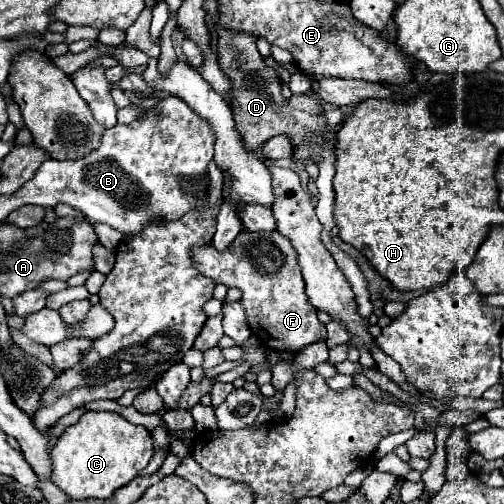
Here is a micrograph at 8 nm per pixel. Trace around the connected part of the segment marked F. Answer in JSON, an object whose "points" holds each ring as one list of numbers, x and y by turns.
{"points":[[242,230,234,242,226,248,226,250,216,250,210,244,204,246,194,246,192,248,192,260,196,270,214,280,216,284,224,284,224,286,234,286,240,288,242,292,242,306,250,324,252,334,260,340,262,346,276,350,276,352,290,352,290,354,298,354,302,348,306,348,308,344,314,344,318,340,326,340,326,326,318,320,314,306,310,306,304,286,302,286,302,274,298,270,298,254,294,254,294,248,290,246,290,242,286,242,286,238,282,238,282,234,274,232,248,232]]}

